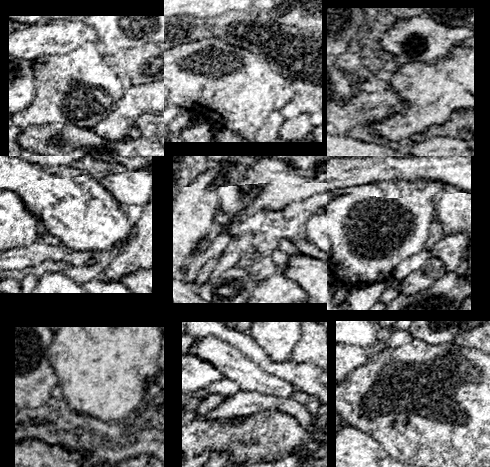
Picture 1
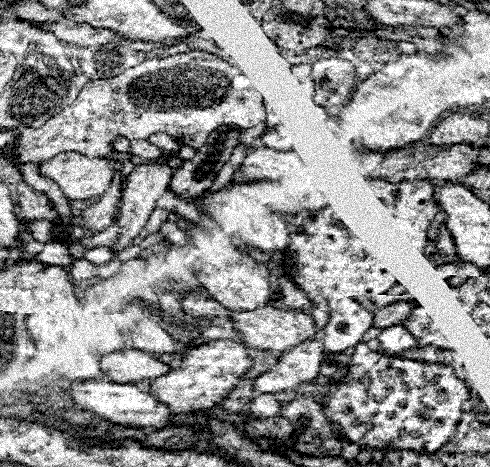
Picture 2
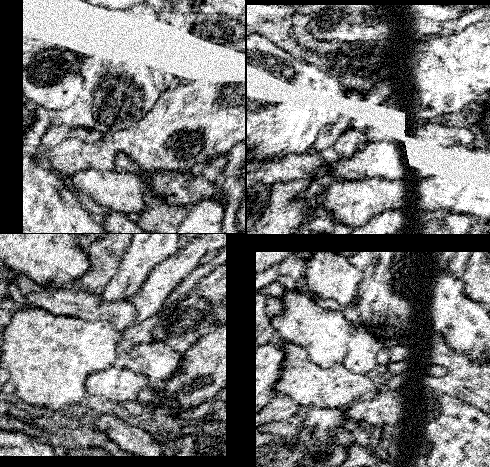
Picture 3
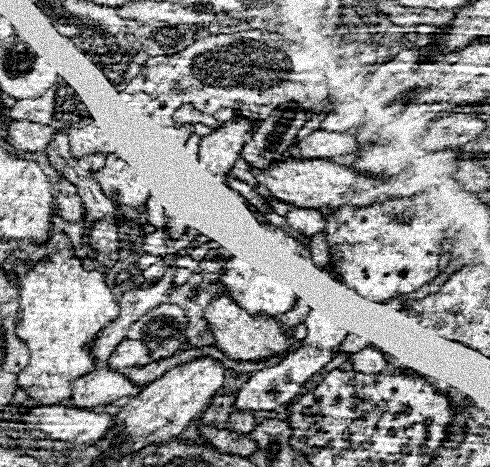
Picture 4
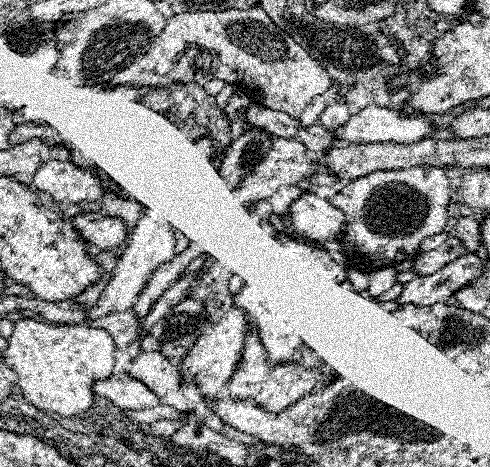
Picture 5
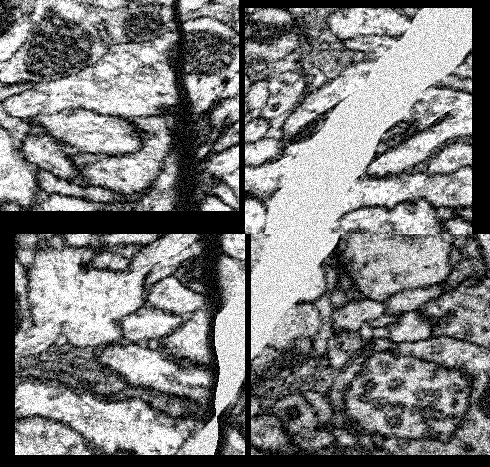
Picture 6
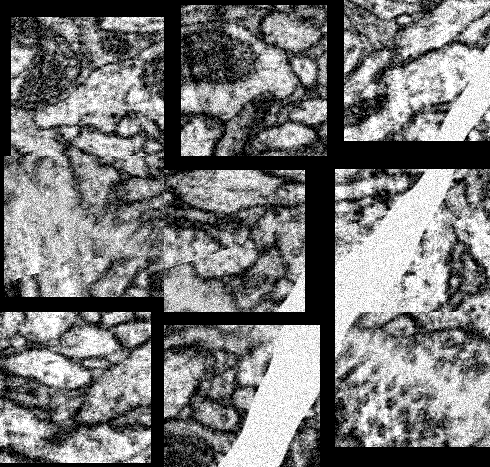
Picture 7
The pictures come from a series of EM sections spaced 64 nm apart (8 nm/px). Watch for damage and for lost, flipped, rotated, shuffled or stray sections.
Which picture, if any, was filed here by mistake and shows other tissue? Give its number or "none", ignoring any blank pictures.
none

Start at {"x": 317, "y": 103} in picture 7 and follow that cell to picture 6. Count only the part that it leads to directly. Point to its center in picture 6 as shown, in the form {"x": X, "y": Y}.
{"x": 255, "y": 130}

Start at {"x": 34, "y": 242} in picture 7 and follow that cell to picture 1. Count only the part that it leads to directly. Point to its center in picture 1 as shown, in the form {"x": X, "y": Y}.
{"x": 103, "y": 364}

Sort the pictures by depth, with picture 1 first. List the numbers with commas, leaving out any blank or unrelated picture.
1, 5, 3, 6, 2, 4, 7

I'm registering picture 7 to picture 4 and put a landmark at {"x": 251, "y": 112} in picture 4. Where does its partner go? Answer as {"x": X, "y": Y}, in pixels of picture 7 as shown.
{"x": 217, "y": 112}

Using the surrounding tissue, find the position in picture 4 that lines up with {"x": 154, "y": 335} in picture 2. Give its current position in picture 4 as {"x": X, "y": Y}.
{"x": 137, "y": 352}

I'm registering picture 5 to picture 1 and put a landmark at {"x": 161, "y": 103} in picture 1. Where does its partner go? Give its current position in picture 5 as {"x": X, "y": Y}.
{"x": 204, "y": 35}

